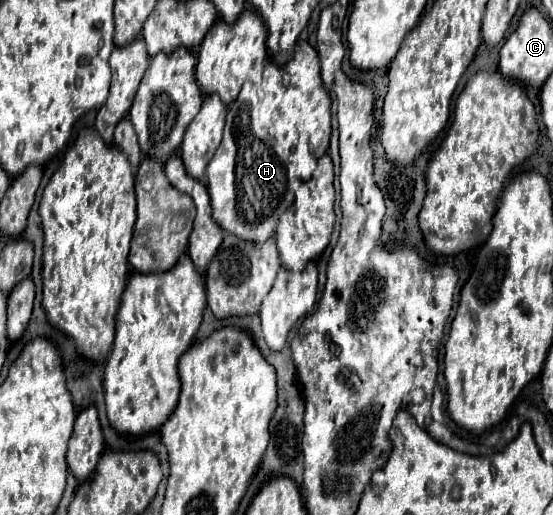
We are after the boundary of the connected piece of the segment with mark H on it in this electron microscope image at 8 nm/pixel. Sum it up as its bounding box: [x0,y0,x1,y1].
[208,43,332,245]

